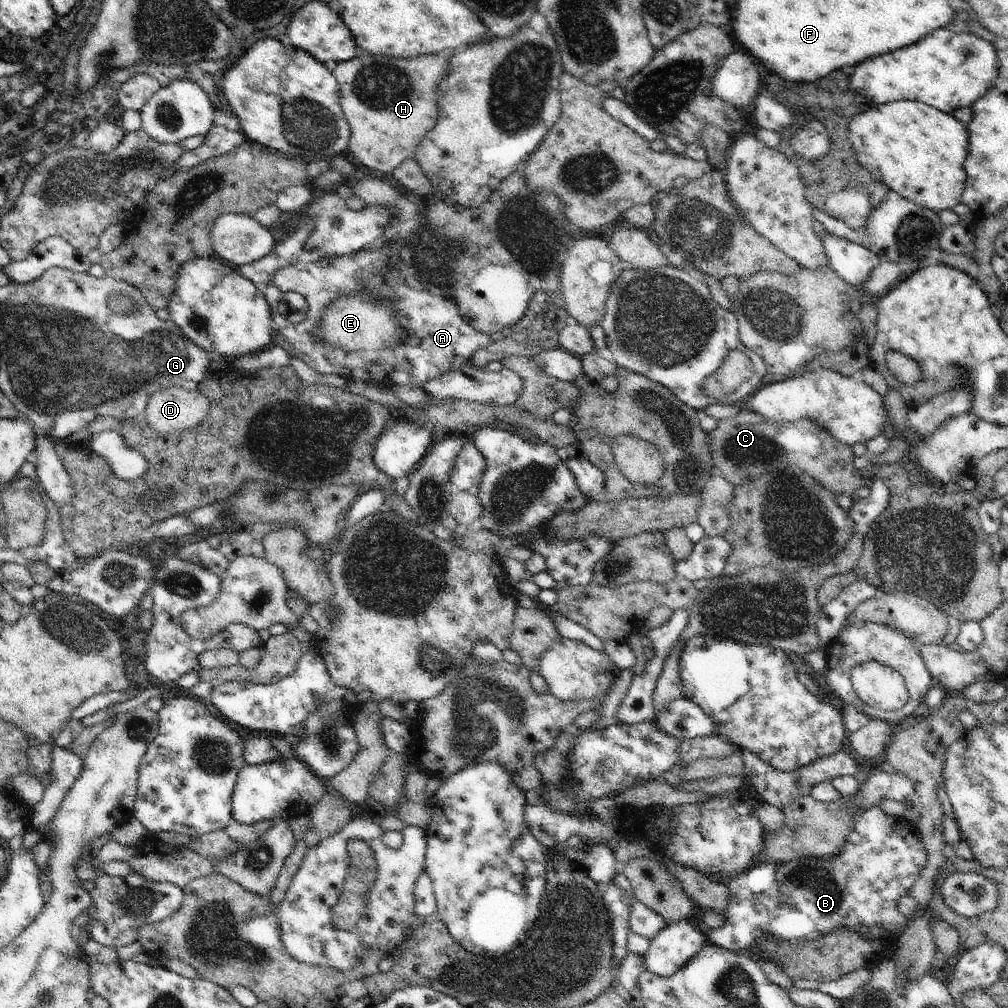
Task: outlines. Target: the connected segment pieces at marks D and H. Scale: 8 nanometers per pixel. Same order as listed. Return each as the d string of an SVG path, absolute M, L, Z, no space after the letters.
M168 387L148 399L143 412L152 430L167 435L198 426L208 416L210 402L200 391Z
M438 54L438 56L420 56L416 57L414 60L406 58L402 60L400 57L388 57L388 56L356 56L353 59L337 63L337 67L331 73L334 75L334 78L338 81L340 87L340 98L341 98L341 107L348 121L348 124L351 128L349 145L347 146L348 154L352 154L352 162L355 165L363 168L366 171L371 173L379 174L392 174L395 168L398 168L404 160L412 158L415 156L416 147L419 145L420 140L424 138L436 126L438 111L437 111L437 102L436 102L436 87L439 83L439 80L444 76L450 54Z

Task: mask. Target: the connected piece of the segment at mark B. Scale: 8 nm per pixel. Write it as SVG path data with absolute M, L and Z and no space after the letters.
M878 805L872 806L857 816L847 843L831 861L819 858L799 858L785 863L762 860L730 882L731 899L729 909L724 913L726 922L723 927L710 929L707 940L732 952L749 954L756 950L758 940L772 941L771 936L791 942L814 940L818 935L838 928L854 930L876 925L890 933L892 930L902 933L910 918L897 911L896 901L911 889L926 861L925 844L916 826L902 816L886 814Z

